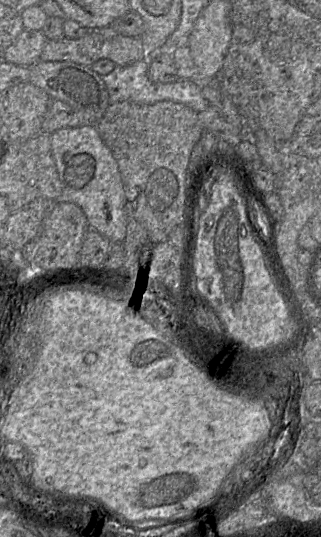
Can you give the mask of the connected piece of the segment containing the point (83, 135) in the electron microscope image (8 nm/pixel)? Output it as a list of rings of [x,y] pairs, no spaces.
[[[96,125],[62,128],[50,135],[53,160],[62,183],[62,198],[76,204],[84,213],[89,228],[111,243],[122,243],[126,235],[127,217],[124,213],[125,192],[118,164],[110,149],[101,139]]]

